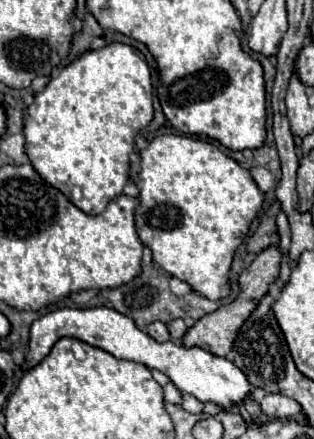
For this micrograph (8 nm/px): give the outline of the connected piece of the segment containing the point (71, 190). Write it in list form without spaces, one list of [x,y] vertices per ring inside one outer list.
[[[106,44],[68,64],[46,88],[34,96],[24,122],[26,156],[44,182],[60,190],[84,214],[100,214],[106,204],[122,194],[128,180],[128,156],[134,152],[134,136],[152,120],[152,78],[142,52],[128,44]]]

